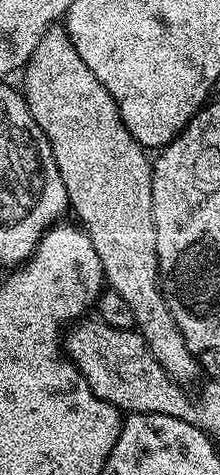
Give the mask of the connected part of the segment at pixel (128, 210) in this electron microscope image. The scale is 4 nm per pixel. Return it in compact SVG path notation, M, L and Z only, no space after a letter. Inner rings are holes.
M64 26L47 28L39 45L35 45L35 53L31 53L29 62L23 68L24 75L25 103L29 106L31 117L35 117L39 129L43 129L53 147L55 165L59 165L59 177L63 177L72 214L77 214L76 222L95 245L95 253L99 253L106 284L112 291L119 293L127 305L131 305L131 313L135 313L135 330L151 349L155 361L163 365L175 382L189 385L193 378L201 375L201 364L187 345L171 309L165 303L165 294L161 292L161 272L157 270L157 230L151 205L153 163L145 156L148 155L146 148L135 141L121 120L116 99L111 97L99 77L87 69Z

